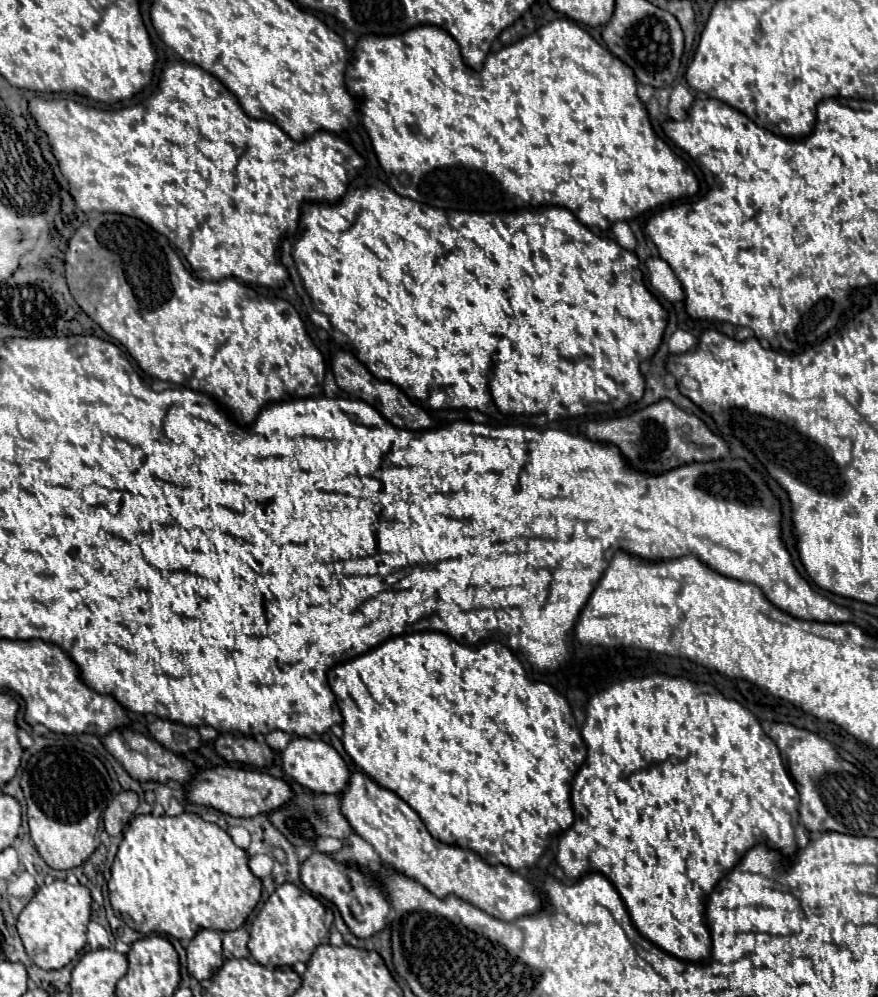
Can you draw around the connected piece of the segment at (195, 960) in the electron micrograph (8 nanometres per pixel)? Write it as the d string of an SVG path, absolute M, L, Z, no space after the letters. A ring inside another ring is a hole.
M199 930L187 946L187 966L195 980L211 978L223 966L221 936L215 930Z

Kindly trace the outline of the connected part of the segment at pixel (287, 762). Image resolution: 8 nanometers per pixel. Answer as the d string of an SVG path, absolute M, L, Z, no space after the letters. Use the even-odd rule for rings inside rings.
M293 738L289 742L289 746L281 752L281 762L283 762L283 770L289 778L293 778L303 788L309 788L317 794L341 794L349 784L351 772L349 772L345 760L339 756L339 752L331 744L325 744L323 740Z

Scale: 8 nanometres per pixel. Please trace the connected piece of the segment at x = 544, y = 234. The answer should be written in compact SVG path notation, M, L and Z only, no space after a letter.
M373 182L371 186L351 186L337 206L305 204L301 224L305 232L295 244L293 260L313 302L309 314L311 320L325 328L343 350L347 348L359 362L367 364L367 370L375 378L391 380L391 384L407 392L411 402L429 410L465 406L487 416L545 414L549 420L559 420L565 416L615 412L643 398L645 378L641 374L641 360L649 360L661 346L669 314L645 286L639 258L633 252L619 248L615 240L593 234L569 210L543 208L537 212L523 212L521 216L517 212L445 212L415 200L411 202L389 188L387 182Z

